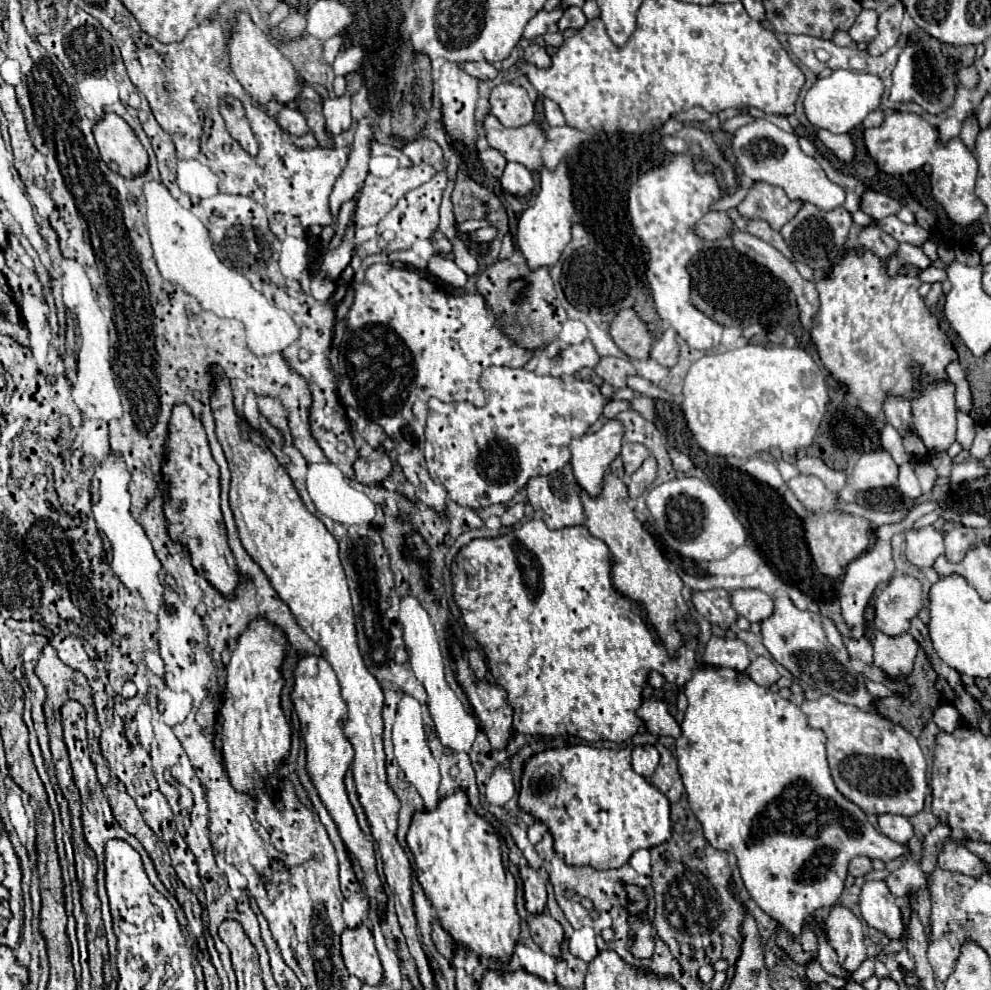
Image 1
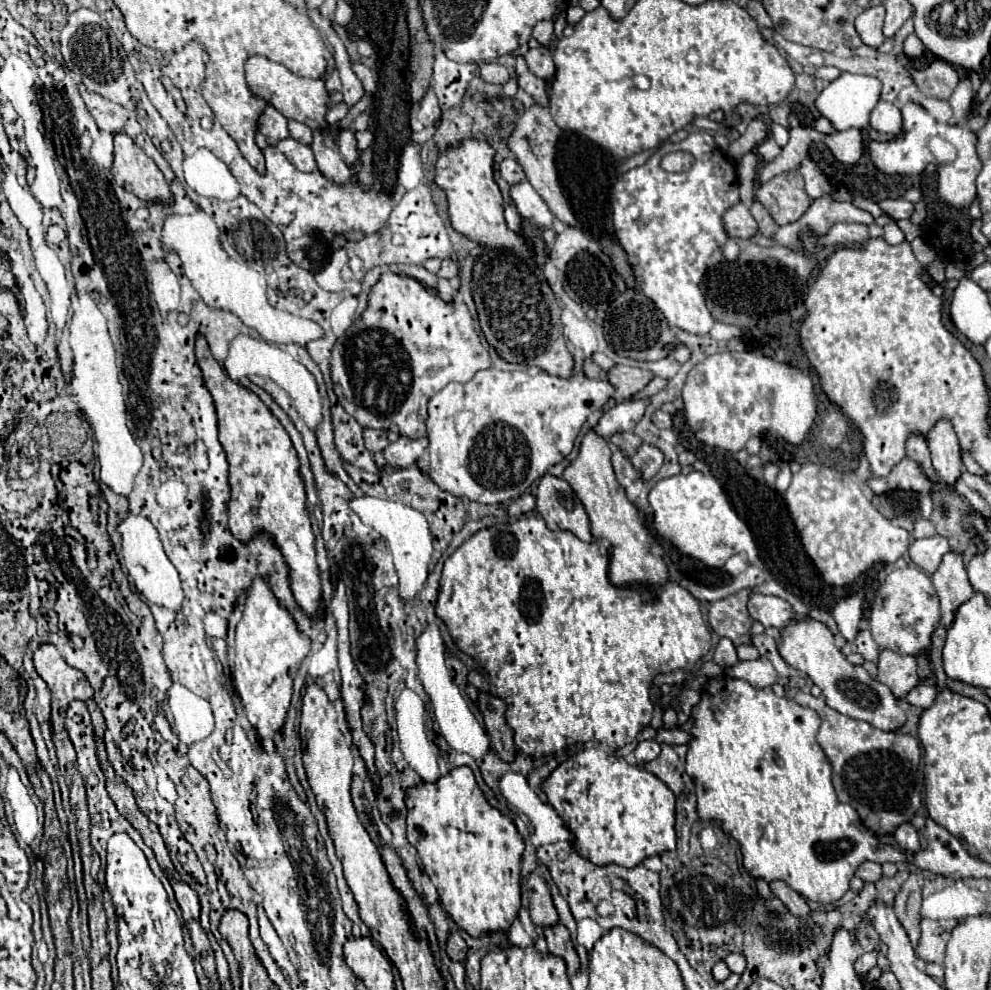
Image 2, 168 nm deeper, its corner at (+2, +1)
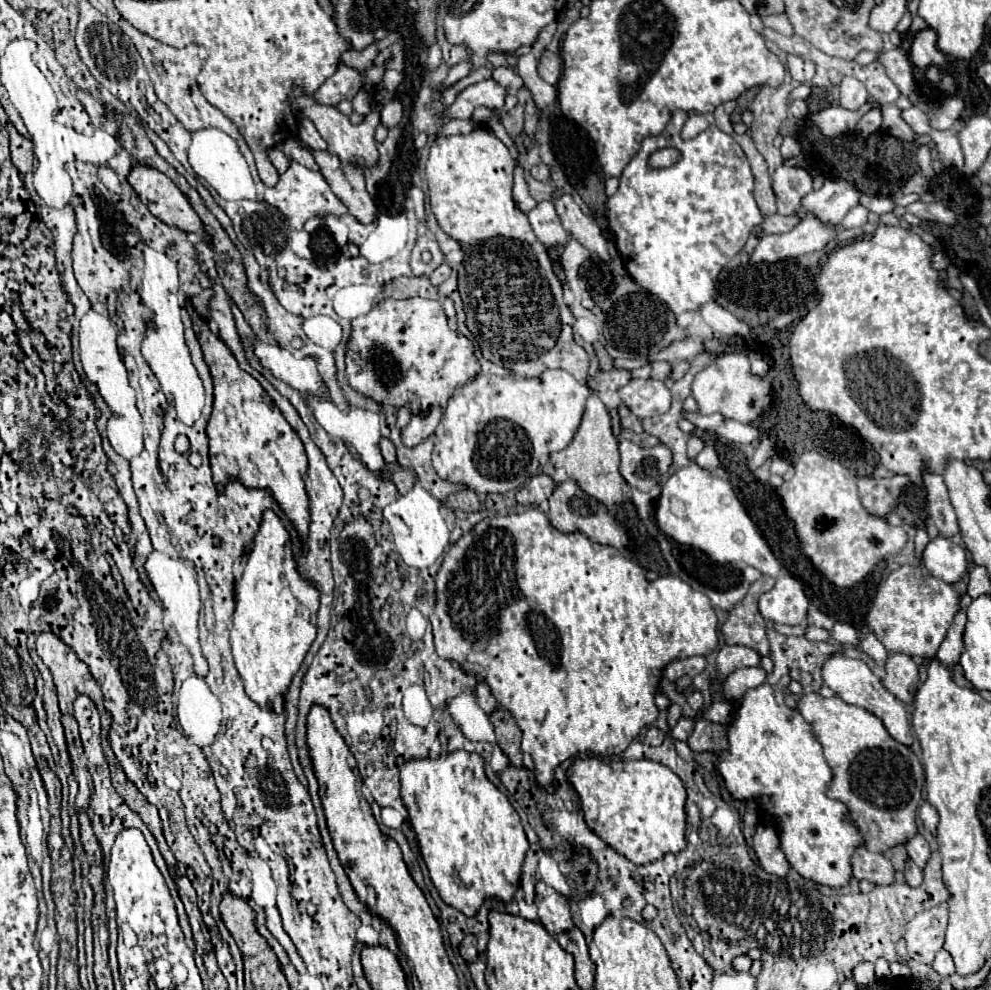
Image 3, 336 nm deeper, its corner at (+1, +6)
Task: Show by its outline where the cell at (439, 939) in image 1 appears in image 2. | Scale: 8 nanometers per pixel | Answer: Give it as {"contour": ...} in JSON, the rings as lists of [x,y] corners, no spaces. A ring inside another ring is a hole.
{"contour":[[[450,933],[448,943],[446,943],[446,953],[452,961],[464,961],[466,959],[466,943],[460,937],[460,933]]]}

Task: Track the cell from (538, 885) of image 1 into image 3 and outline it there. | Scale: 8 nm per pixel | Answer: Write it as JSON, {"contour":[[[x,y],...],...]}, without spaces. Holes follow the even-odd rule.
{"contour":[[[539,882],[535,888],[535,904],[539,906],[539,920],[551,934],[561,934],[565,930],[571,930],[573,918],[567,900],[557,894],[551,886],[545,882]]]}

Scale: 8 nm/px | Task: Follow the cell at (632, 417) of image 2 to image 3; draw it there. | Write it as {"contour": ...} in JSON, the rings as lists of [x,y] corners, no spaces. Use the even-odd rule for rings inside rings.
{"contour":[[[633,378],[619,390],[621,402],[639,418],[665,414],[671,406],[671,390],[661,380]]]}

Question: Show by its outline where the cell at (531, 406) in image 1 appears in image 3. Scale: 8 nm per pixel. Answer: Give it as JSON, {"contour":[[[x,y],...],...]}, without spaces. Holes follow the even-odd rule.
{"contour":[[[545,370],[537,378],[521,378],[521,376],[479,376],[477,380],[463,386],[463,396],[453,396],[443,414],[443,436],[433,448],[433,466],[443,480],[459,482],[475,492],[507,492],[523,488],[531,476],[537,474],[541,456],[549,456],[551,452],[559,452],[567,448],[573,440],[583,410],[585,400],[589,398],[591,390],[619,390],[631,380],[629,370],[609,370],[599,372],[595,380],[589,380],[587,386],[579,384],[569,372],[565,370]]]}

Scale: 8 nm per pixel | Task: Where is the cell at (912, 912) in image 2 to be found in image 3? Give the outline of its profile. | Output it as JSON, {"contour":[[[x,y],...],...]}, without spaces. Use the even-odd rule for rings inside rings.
{"contour":[[[905,860],[905,880],[907,880],[907,884],[909,886],[919,886],[921,882],[923,882],[923,872],[921,872],[921,868],[913,862],[913,860]]]}

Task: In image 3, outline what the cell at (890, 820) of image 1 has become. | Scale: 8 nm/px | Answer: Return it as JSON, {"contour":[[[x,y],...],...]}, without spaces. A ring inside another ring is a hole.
{"contour":[[[917,834],[915,838],[911,838],[911,840],[905,844],[905,848],[907,848],[909,858],[911,858],[919,868],[925,868],[927,860],[929,860],[929,854],[931,854],[927,840],[925,840],[921,834]]]}

